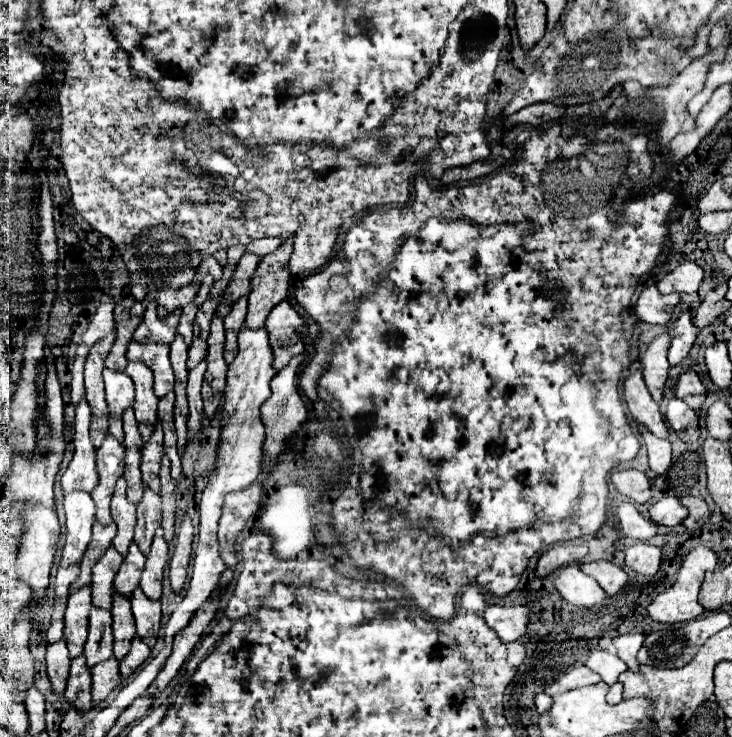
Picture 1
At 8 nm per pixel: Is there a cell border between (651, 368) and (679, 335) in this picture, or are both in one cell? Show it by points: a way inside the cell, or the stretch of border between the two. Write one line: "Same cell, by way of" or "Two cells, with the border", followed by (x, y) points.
Two cells, with the border (669, 333), (670, 345), (667, 353), (667, 359), (671, 366)

